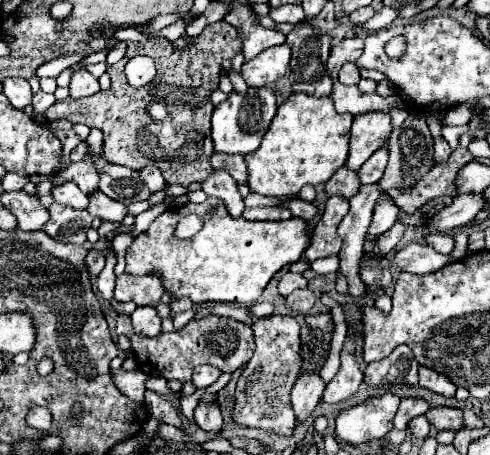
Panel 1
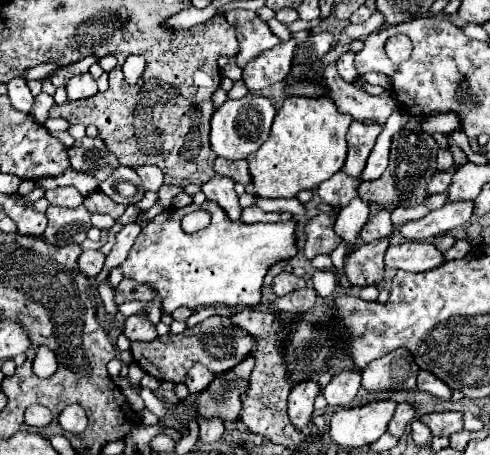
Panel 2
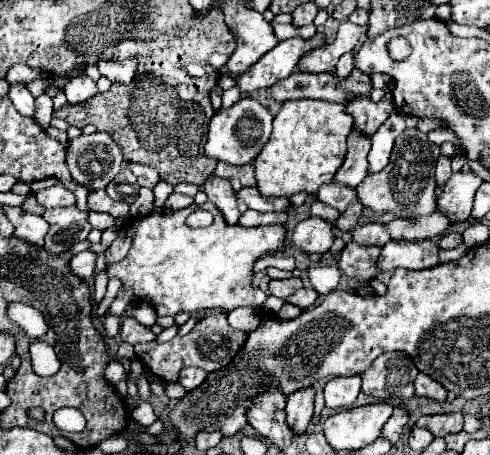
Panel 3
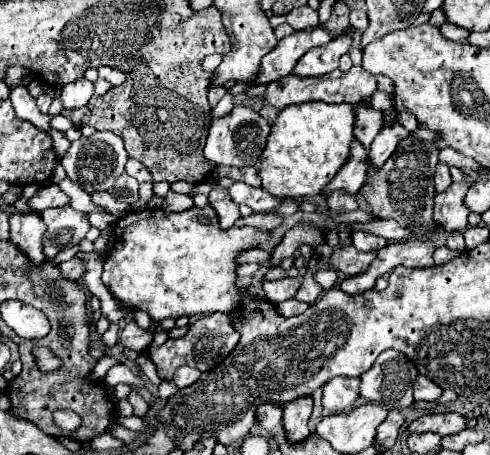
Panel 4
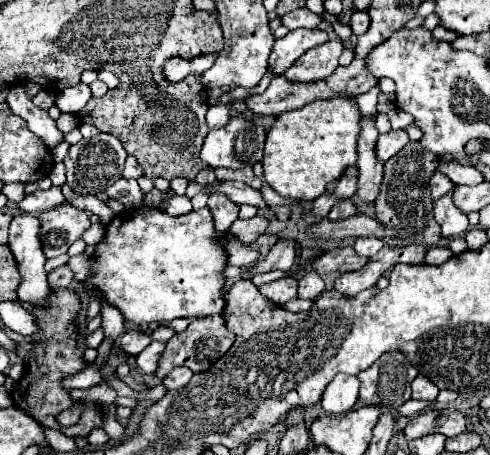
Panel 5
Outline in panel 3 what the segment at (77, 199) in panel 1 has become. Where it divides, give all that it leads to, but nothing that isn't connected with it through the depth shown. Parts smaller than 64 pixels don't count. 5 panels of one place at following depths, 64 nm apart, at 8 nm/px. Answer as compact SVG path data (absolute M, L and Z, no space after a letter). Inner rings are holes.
M62 184L38 192L38 194L36 194L36 200L38 200L42 206L46 206L46 208L74 206L74 204L76 204L76 196L74 196L66 186L62 186Z

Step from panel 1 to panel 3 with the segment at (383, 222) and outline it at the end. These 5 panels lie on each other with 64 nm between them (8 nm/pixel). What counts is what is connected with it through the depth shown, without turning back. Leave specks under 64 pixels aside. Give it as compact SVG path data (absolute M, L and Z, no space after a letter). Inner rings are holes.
M368 222L352 230L352 238L360 246L384 246L390 242L390 234L386 230L386 224L382 222Z

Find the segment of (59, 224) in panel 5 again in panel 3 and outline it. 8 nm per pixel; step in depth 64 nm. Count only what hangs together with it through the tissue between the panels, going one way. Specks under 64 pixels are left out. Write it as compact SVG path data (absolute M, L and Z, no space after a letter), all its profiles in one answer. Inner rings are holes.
M78 206L70 208L50 208L44 212L50 230L44 238L44 248L50 252L64 252L72 244L86 240L88 232L92 230L88 222L88 212L80 210Z

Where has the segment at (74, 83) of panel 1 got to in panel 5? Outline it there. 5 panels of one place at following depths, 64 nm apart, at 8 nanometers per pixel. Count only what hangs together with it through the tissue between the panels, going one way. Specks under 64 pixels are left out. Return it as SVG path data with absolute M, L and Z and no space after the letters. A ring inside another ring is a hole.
M80 82L76 86L68 86L66 90L62 90L60 96L56 98L56 106L60 108L60 112L76 114L76 112L80 112L88 104L90 98L92 98L90 86Z

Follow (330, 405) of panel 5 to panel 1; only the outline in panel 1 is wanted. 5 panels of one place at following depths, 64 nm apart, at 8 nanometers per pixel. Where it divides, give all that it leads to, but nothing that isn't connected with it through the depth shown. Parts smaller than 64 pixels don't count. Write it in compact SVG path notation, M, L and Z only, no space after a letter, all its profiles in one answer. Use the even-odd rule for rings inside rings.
M348 330L348 336L346 336L344 346L342 346L342 354L340 354L340 360L342 360L340 370L326 384L326 390L322 396L322 400L326 404L338 404L342 400L348 400L358 390L364 376L362 376L360 364L354 358L354 354L356 354L356 336L352 330Z

